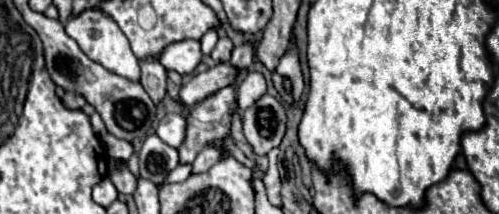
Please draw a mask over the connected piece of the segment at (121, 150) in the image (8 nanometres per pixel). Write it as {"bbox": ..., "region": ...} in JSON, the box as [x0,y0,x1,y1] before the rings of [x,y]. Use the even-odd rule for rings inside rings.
{"bbox":[104,135,134,161],"region":[[[106,135],[104,139],[104,145],[106,145],[106,151],[110,157],[114,159],[120,159],[120,161],[128,161],[132,155],[134,155],[134,147],[130,141],[124,141],[124,139],[116,139],[114,135]]]}

